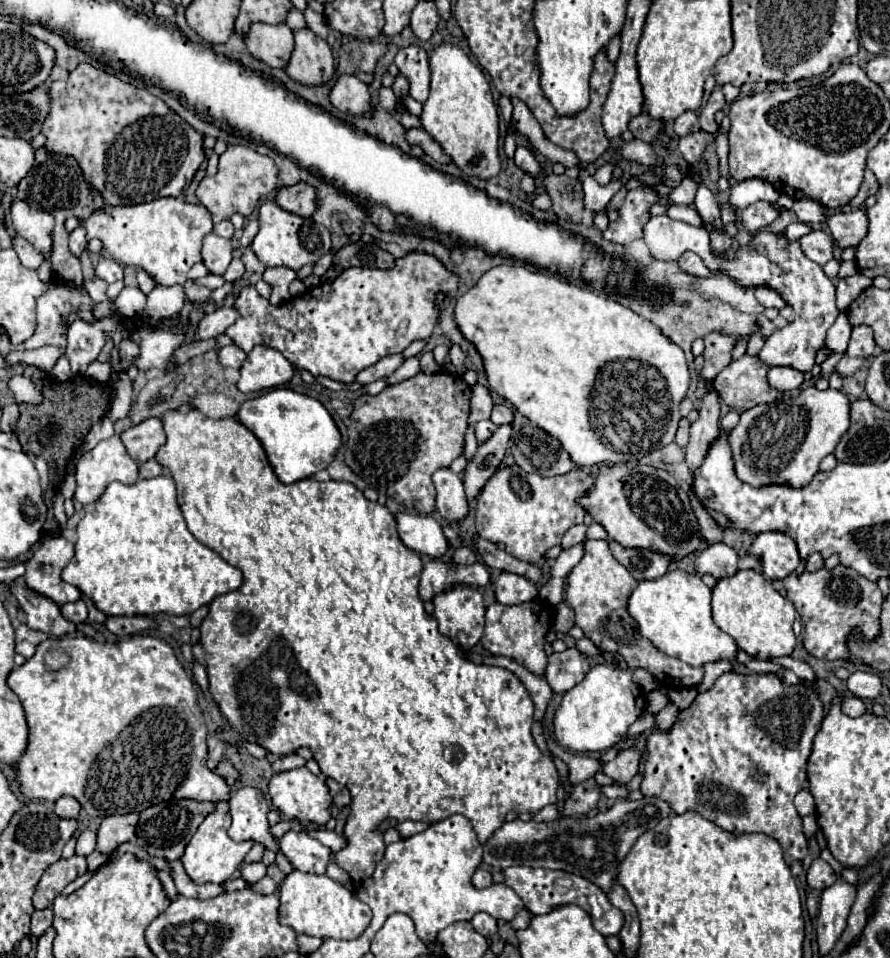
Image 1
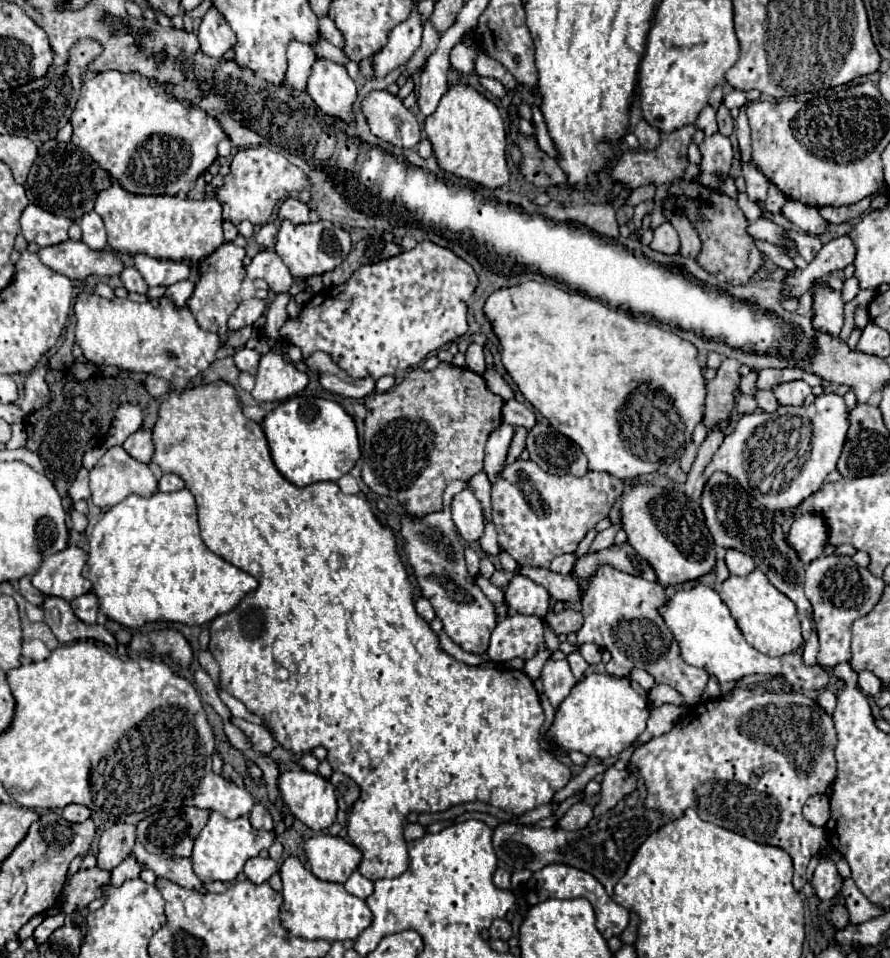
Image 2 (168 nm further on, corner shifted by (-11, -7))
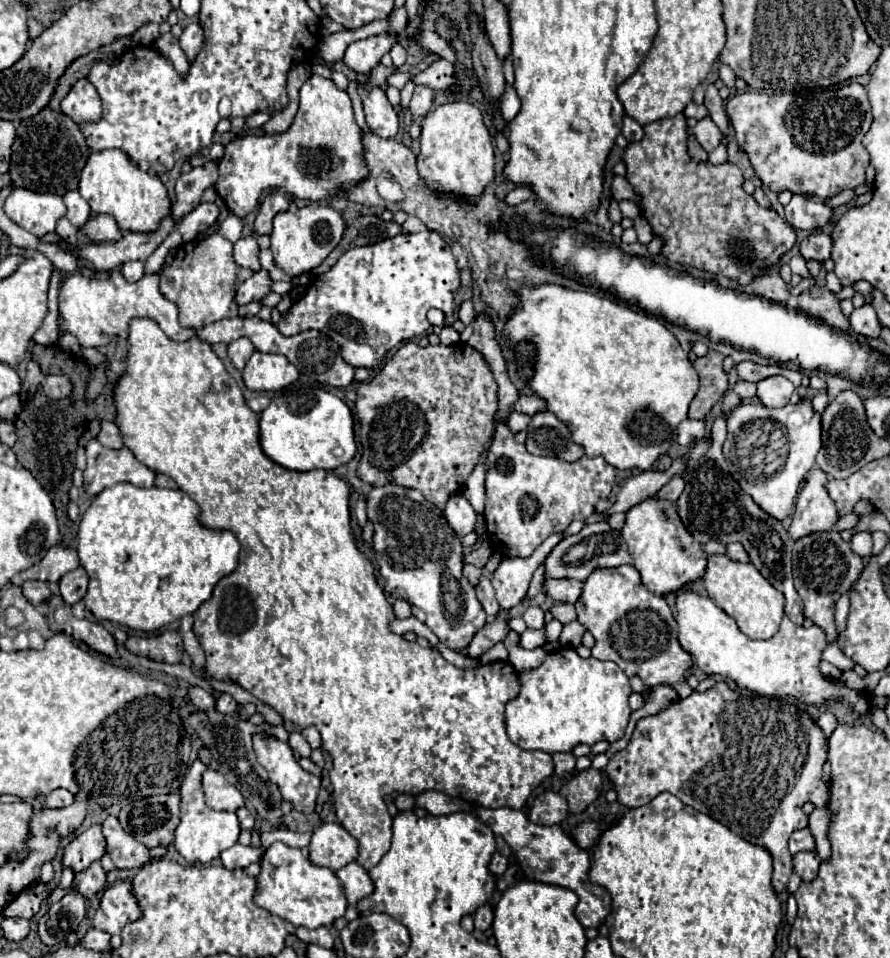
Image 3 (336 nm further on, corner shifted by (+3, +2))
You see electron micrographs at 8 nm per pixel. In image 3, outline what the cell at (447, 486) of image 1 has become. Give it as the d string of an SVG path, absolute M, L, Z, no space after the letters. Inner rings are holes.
M456 494L448 500L446 504L446 510L444 510L444 516L450 524L450 528L462 538L470 532L474 532L474 526L476 526L476 512L474 508L470 506L470 502L462 496L462 494Z

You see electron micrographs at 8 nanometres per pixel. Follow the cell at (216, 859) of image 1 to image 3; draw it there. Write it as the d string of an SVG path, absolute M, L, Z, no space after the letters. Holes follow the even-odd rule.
M196 760L190 766L190 770L188 770L188 774L180 786L180 824L174 832L176 834L174 846L186 858L188 864L212 862L222 850L236 844L238 834L240 834L240 822L238 822L238 816L234 812L216 812L216 810L206 806L204 790L202 790L204 770L206 770L206 766L200 760Z

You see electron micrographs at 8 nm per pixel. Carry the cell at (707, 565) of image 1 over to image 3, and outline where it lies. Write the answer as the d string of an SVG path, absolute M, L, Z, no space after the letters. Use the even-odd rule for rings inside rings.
M728 544L728 550L726 550L726 556L728 558L732 558L732 560L736 560L736 562L750 562L750 558L748 558L748 552L744 550L744 546L742 544Z

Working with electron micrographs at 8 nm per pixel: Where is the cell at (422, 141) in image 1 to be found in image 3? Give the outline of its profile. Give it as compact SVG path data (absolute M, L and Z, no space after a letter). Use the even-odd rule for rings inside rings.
M372 88L364 100L366 122L380 138L392 138L398 132L398 114L388 102L382 88Z

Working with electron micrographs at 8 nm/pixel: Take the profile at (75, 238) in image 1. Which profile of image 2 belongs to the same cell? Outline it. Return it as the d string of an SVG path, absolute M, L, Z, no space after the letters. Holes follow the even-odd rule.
M96 211L86 213L80 219L80 227L82 227L82 241L92 249L92 251L102 251L106 249L106 231L102 225L100 215L96 215Z

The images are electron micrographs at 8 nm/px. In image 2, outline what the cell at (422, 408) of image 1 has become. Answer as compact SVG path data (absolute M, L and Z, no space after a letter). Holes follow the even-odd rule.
M440 363L434 371L412 369L396 387L386 393L372 393L364 401L368 415L364 419L362 481L378 495L386 495L388 491L388 495L414 517L442 511L442 493L446 485L456 479L468 481L482 469L484 443L502 423L502 403L502 397L490 393L484 379L468 369L454 367L452 363ZM418 455L424 455L424 467L418 467Z

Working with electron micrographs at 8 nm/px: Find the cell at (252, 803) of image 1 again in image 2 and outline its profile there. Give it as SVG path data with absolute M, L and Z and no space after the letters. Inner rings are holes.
M256 803L252 807L252 811L250 811L250 823L252 823L254 829L260 829L260 831L272 831L274 829L274 821L272 821L270 811L264 805L260 805L260 803Z

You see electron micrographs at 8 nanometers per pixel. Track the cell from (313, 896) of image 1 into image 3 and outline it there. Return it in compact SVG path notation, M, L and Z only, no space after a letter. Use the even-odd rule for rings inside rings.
M274 842L260 860L260 874L256 876L256 894L254 902L268 910L274 916L280 916L282 920L304 926L304 928L318 928L318 926L330 926L336 918L344 916L346 902L344 902L344 890L340 886L340 880L330 868L322 868L312 864L300 848L286 846L284 842Z

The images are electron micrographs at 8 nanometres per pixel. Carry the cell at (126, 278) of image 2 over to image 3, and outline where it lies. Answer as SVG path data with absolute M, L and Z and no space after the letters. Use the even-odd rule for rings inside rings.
M126 262L122 266L122 274L128 282L136 282L144 276L144 262Z

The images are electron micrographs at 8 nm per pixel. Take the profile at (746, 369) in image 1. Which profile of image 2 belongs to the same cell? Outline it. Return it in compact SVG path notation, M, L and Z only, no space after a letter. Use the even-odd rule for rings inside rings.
M756 389L756 391L754 391L754 399L756 399L758 407L760 407L762 411L766 411L766 413L776 411L776 409L780 407L780 403L776 401L772 389Z

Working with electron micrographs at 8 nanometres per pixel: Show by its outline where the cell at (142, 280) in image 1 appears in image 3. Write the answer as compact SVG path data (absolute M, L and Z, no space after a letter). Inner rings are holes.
M92 214L82 226L80 232L86 234L92 242L116 242L122 238L122 232L110 214Z

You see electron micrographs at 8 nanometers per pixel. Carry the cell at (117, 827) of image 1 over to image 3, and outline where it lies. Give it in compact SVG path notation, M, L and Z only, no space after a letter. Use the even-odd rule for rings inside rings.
M94 824L88 830L84 830L82 834L78 834L76 838L72 838L68 842L68 846L62 850L62 868L70 868L74 874L86 870L94 860L100 860L104 854L104 836L100 834L100 826Z

